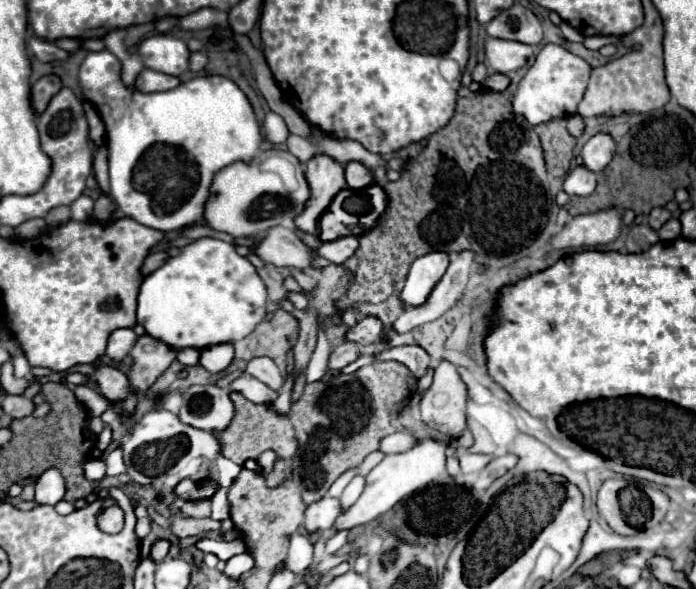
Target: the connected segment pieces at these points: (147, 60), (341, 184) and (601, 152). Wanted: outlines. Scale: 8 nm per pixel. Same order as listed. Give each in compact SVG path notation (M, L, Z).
M152 35L138 45L138 55L148 69L166 75L180 75L188 69L190 51L182 39L170 35Z
M320 153L306 163L306 179L310 183L312 197L308 199L304 213L298 215L294 223L304 233L316 233L320 215L332 203L334 195L346 187L344 167L336 159Z
M594 135L582 149L582 161L584 161L584 167L590 169L592 173L600 173L610 161L612 161L612 155L614 155L614 141L610 135Z

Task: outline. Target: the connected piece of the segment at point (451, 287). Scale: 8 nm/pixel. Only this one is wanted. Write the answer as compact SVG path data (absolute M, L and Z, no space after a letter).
M468 251L454 253L450 257L448 271L444 273L444 277L436 285L432 297L428 299L428 305L420 305L420 309L406 309L394 321L394 329L398 333L406 333L406 331L410 331L410 329L414 329L414 327L418 327L422 323L438 319L450 307L454 307L458 297L464 293L464 289L466 289L466 285L470 281L472 263L474 263L474 253L468 253Z

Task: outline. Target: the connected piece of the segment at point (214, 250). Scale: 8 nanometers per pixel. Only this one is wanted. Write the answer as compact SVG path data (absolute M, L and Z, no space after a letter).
M204 237L204 239L194 241L192 245L186 245L180 255L170 257L160 269L156 269L154 273L150 273L150 275L144 279L140 291L142 291L142 295L138 295L138 323L144 325L144 329L146 329L148 335L152 335L154 339L166 343L168 347L172 347L172 349L176 349L176 351L178 351L178 349L186 349L186 347L206 349L206 347L218 345L218 343L236 343L236 341L244 339L246 335L250 335L250 333L256 329L256 325L266 317L266 289L264 289L264 283L260 281L260 275L256 273L256 267L254 267L248 259L244 259L242 255L238 255L236 249L234 249L234 245L224 243L224 241L218 241L218 239L210 239L210 237Z

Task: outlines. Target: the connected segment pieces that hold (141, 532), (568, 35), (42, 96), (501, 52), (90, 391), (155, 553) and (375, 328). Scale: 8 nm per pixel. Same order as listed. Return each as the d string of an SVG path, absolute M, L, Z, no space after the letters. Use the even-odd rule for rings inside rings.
M132 501L132 505L134 505L136 513L138 513L136 535L138 535L138 539L144 539L144 537L150 533L150 517L148 517L148 511L146 511L144 505L140 505L140 503L136 503L136 501Z
M563 21L560 25L560 29L565 39L576 43L582 43L584 41L584 35L577 29L571 27L568 23Z
M46 75L42 79L38 79L32 85L32 107L36 109L36 113L42 113L50 99L62 89L62 81L56 75Z
M486 37L484 53L486 53L486 65L492 67L496 73L506 75L506 73L518 71L526 65L528 57L532 55L532 47L518 43L518 41Z
M80 385L74 389L74 395L84 403L84 407L90 411L90 415L102 415L106 409L110 409L114 403L110 399L106 399L98 389L88 387L88 385Z
M156 539L156 541L152 543L150 557L152 557L156 563L160 563L160 561L168 555L168 549L170 549L170 541L168 541L168 539Z
M362 317L362 319L358 321L358 325L352 327L352 329L346 333L346 337L348 337L350 341L360 343L360 345L372 345L372 343L380 341L380 333L382 333L382 323L380 323L380 319L376 319L376 317Z

